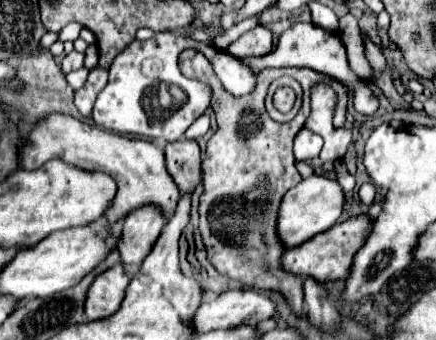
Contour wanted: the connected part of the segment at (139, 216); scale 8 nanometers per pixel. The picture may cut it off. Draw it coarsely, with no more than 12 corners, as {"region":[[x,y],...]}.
{"region":[[141,207],[117,241],[125,265],[141,263],[161,235],[165,215]]}

